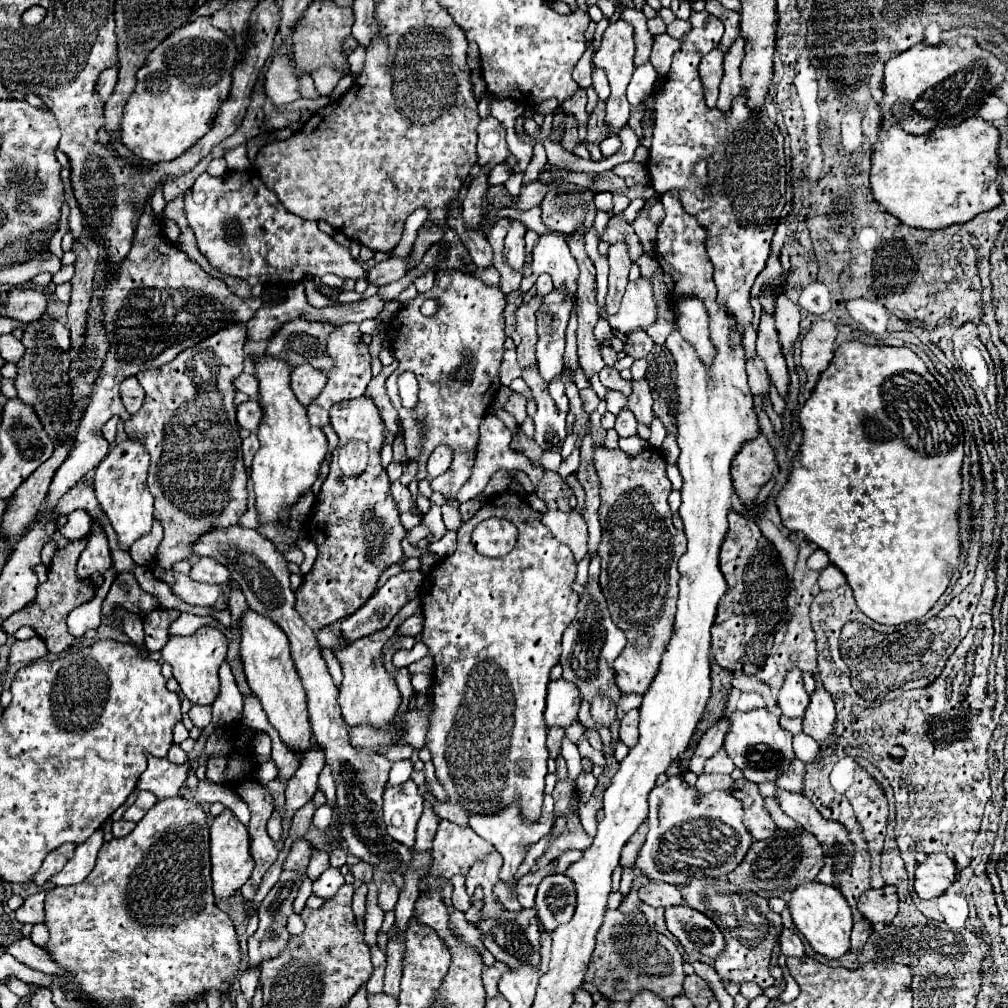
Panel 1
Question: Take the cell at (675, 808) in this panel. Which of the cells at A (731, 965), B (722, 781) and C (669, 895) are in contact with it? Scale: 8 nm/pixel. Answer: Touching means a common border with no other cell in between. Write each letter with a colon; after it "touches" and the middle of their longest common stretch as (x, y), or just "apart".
A: touches (706, 877)
B: touches (711, 791)
C: touches (667, 882)

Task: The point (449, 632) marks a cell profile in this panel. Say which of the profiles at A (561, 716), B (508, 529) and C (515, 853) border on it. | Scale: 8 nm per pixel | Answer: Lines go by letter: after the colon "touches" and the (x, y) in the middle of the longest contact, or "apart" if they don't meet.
A: touches (545, 706)
B: touches (483, 522)
C: touches (518, 811)

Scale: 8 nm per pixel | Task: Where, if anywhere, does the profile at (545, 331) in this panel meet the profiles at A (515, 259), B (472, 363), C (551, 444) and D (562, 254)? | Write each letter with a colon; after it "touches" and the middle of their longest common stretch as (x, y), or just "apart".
A: apart
B: apart
C: touches (541, 375)
D: touches (563, 293)

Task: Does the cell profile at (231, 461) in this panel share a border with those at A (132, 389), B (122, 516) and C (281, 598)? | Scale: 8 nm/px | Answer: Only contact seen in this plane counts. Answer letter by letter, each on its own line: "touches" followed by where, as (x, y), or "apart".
A: touches (143, 394)
B: touches (147, 472)
C: touches (206, 533)

